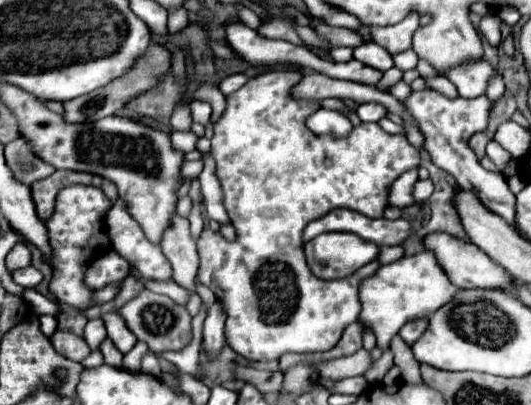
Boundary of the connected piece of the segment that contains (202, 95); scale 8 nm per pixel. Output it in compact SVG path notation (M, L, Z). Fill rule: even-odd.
M201 82L201 84L197 86L197 90L191 94L191 98L195 98L195 100L205 100L205 102L209 102L209 104L213 106L213 116L211 116L213 122L215 122L215 120L221 116L221 112L225 110L225 96L223 96L221 90L219 90L215 84L211 84L211 82Z

